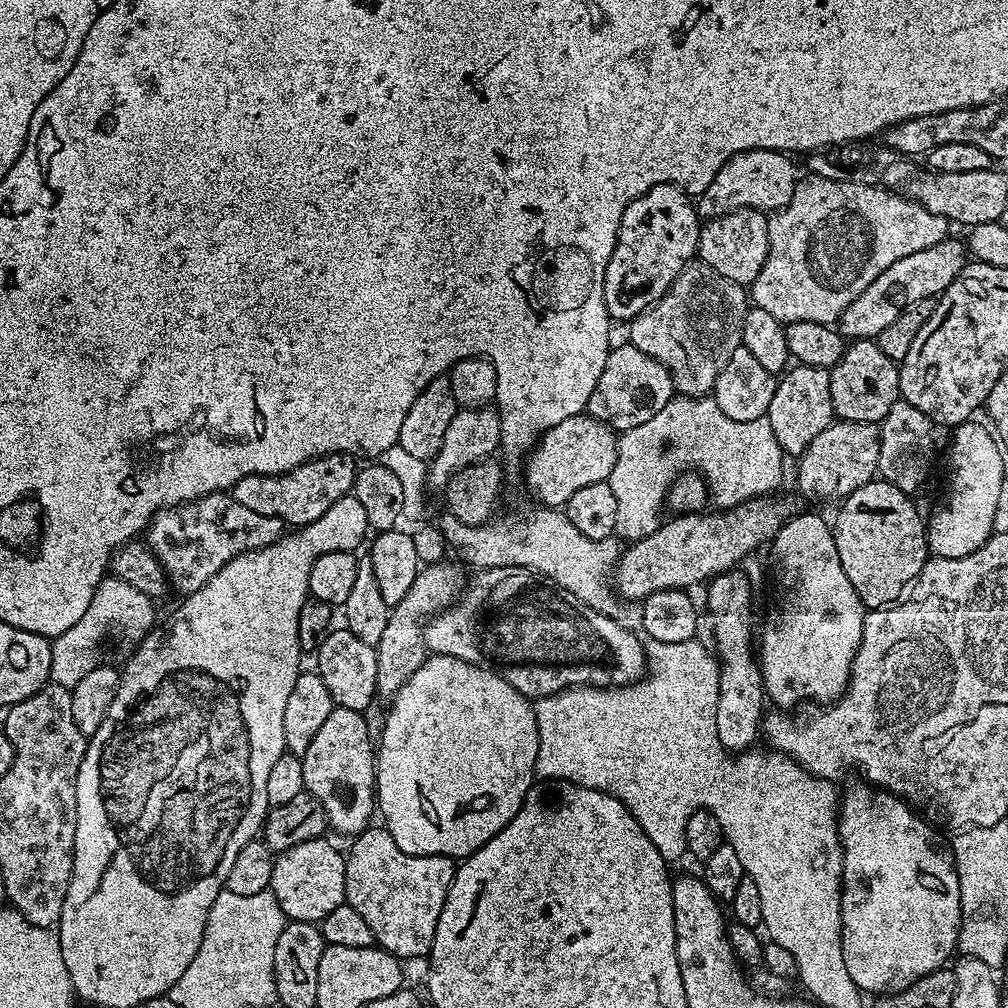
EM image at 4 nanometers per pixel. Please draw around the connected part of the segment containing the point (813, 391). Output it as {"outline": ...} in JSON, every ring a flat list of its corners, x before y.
{"outline":[[796,364,789,367,776,381,768,413,770,430,778,438,778,446,789,457,798,458,834,422,832,403,830,402,830,371,818,366]]}

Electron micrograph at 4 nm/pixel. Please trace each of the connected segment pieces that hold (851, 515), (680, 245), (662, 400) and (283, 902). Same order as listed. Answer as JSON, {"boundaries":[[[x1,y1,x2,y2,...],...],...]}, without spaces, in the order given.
{"boundaries":[[[874,478,866,482,858,490,854,490,848,496,843,497,839,505,840,513,834,519,834,542,838,546,838,559,842,562,842,570,846,570,846,578,850,578,850,586,858,594,858,598,864,603,865,609,887,608,900,599,902,590,922,570,922,566,928,561,928,538,926,535,926,520,916,509,916,504,911,495,890,482]],[[673,184,654,186,646,190,646,194,628,203,622,214,618,238,612,257,608,260,604,279,604,301,613,321,631,322,635,316,640,316,664,297,666,290,678,278,678,274,693,263,700,246,701,223,693,197]],[[621,342,613,347,606,358,606,366,602,366,602,375,598,378,598,386,594,386,594,394,590,394,587,415,593,416,604,424,609,424,617,434,629,432,634,426,642,426,649,418,654,418,666,402,674,398,672,376,650,354,642,354,633,344]],[[328,838,301,842,275,857,270,891,278,898,278,906,282,906,289,921,305,920,316,924,324,920,330,910,345,903,345,859,345,853,339,852]]]}

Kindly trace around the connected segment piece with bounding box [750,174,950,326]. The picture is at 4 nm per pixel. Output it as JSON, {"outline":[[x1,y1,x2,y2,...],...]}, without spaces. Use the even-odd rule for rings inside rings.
{"outline":[[811,174,805,177,805,180,804,177,797,179,794,198,790,198,786,207,771,213,766,262,750,286,751,303,774,314,785,326,794,322,835,325,842,310,846,310,886,266,894,266,894,262,906,258,906,254,918,254,918,250,926,250,926,246,949,239,950,222,938,214,930,214,919,200,904,194,898,196,896,191,875,184,834,182,834,178]]}

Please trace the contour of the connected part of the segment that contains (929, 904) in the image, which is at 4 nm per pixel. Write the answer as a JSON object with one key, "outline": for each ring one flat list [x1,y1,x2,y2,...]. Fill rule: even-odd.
{"outline":[[859,782,853,788,843,789,842,799,838,804,838,823,840,826,840,845,844,851,844,869,842,870,842,886,840,887,840,913,842,922,840,923,840,937,842,938,842,959,846,962,846,970,850,973,850,978,854,978,854,986,858,986,861,993,869,994,879,998,890,996,893,992,901,992,918,978,926,974,936,972,945,967,953,959,953,954,957,951,960,932,960,896,959,878,956,873,956,858,952,855,951,847,946,843,939,831,929,824,923,816,917,814,909,808,900,797,893,792,881,790,867,782]]}

